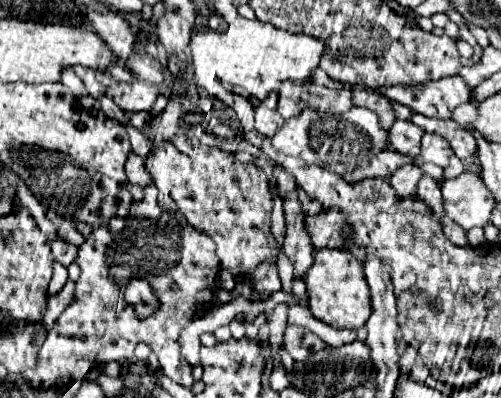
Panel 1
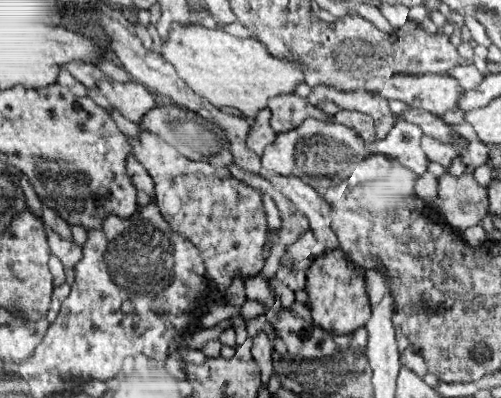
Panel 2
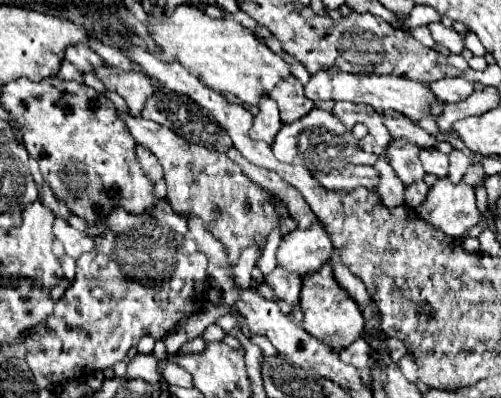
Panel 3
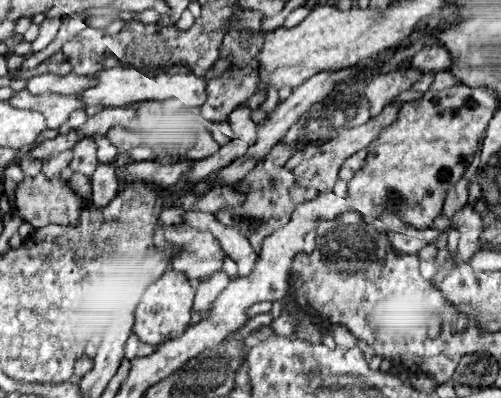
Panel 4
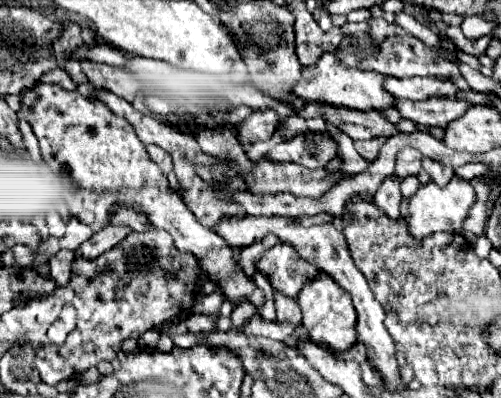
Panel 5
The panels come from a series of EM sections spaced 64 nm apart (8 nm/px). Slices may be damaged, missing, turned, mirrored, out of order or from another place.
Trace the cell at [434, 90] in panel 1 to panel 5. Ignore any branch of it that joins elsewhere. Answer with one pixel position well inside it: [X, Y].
[338, 84]

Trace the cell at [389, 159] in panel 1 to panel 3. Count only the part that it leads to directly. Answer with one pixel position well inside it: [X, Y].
[347, 180]

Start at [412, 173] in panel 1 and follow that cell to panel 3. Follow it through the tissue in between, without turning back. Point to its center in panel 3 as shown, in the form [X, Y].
[392, 191]

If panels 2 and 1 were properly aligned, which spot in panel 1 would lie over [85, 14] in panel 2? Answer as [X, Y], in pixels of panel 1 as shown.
[86, 13]

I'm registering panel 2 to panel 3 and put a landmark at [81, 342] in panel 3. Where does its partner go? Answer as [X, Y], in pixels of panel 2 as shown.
[76, 352]

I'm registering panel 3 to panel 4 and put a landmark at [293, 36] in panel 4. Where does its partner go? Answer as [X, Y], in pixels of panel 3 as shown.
[215, 31]

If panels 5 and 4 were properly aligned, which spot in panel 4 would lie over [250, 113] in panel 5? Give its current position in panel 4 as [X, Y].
[258, 118]

